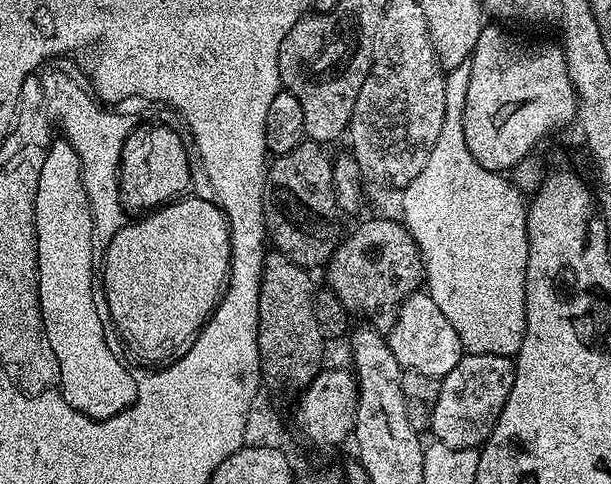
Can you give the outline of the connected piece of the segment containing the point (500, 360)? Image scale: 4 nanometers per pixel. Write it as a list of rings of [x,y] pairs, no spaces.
[[[464,352],[463,358],[439,382],[437,403],[431,412],[430,432],[434,440],[454,449],[482,446],[501,415],[515,382],[515,361],[511,357]]]

